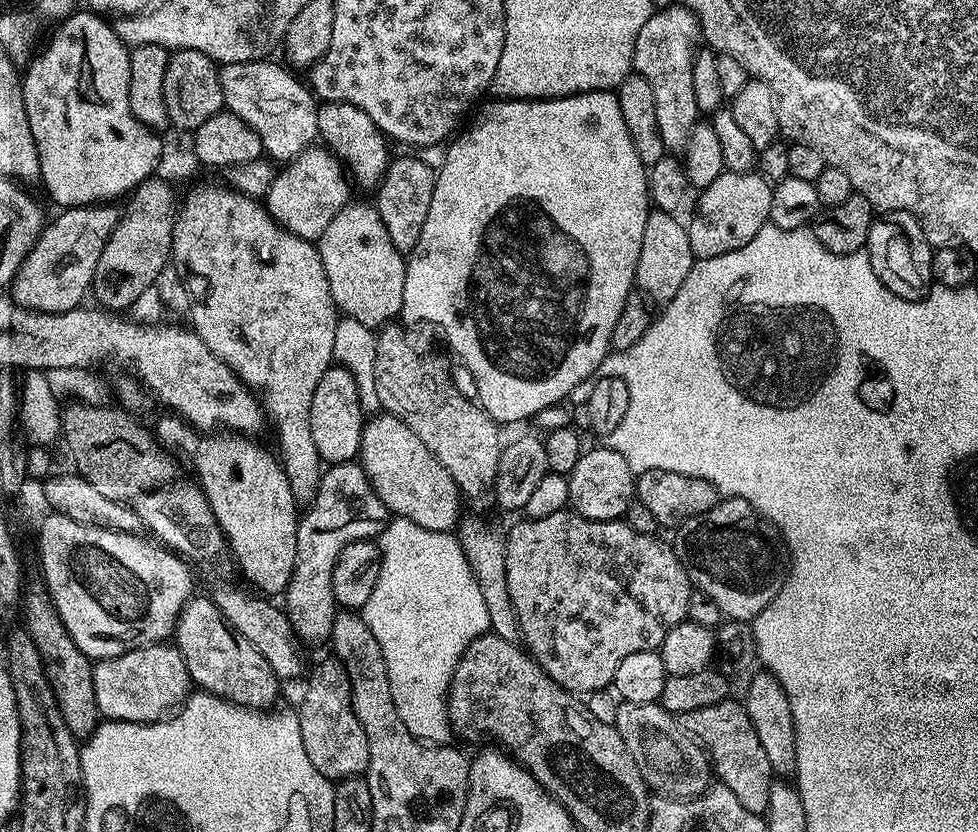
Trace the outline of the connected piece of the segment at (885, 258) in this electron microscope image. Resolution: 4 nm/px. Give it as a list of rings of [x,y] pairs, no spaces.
[[[885,212],[877,215],[870,226],[866,251],[874,274],[898,298],[919,300],[928,295],[933,287],[932,255],[933,247],[929,244],[922,226],[909,212]]]

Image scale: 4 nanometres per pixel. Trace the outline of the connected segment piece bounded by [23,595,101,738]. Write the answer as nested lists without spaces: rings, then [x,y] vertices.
[[[43,595],[36,596],[28,605],[25,603],[23,623],[28,629],[30,638],[34,638],[34,646],[44,655],[47,661],[47,670],[52,682],[52,689],[56,695],[58,706],[62,710],[62,718],[66,726],[77,738],[87,738],[96,729],[101,719],[100,711],[94,698],[93,661],[85,652],[78,650],[74,638],[66,630],[62,618],[56,613],[51,600]]]

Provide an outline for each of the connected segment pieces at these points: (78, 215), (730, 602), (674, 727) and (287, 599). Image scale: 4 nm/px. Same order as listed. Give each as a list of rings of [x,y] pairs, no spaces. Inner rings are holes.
[[[101,202],[99,204],[84,204],[81,208],[65,208],[63,210],[57,211],[57,216],[47,221],[44,228],[40,232],[40,237],[38,242],[30,250],[30,254],[22,262],[22,266],[18,270],[18,274],[12,279],[10,285],[10,295],[16,303],[21,304],[23,308],[32,308],[35,312],[65,312],[71,308],[79,308],[85,303],[84,295],[89,295],[90,289],[92,288],[92,279],[94,278],[94,270],[98,266],[98,257],[102,255],[102,246],[106,246],[106,242],[110,238],[110,234],[118,226],[120,221],[121,209],[119,207],[115,208],[115,203],[112,202]]]
[[[721,499],[710,510],[706,510],[706,514],[698,514],[682,522],[675,529],[674,536],[676,556],[682,562],[686,574],[699,591],[718,602],[721,617],[751,622],[780,593],[788,580],[790,553],[784,537],[745,500]]]
[[[619,701],[615,728],[634,755],[634,762],[649,789],[673,798],[699,795],[710,782],[710,761],[707,752],[680,728],[675,715],[657,703]]]
[[[359,462],[334,464],[323,469],[320,485],[312,503],[303,509],[296,526],[296,553],[294,554],[294,574],[288,587],[282,593],[282,607],[288,614],[288,621],[292,623],[296,635],[303,641],[320,644],[329,639],[332,634],[334,618],[338,605],[334,598],[334,562],[338,562],[338,554],[350,542],[370,540],[379,537],[390,519],[388,507],[382,502],[375,488],[368,481],[364,472],[364,465]]]

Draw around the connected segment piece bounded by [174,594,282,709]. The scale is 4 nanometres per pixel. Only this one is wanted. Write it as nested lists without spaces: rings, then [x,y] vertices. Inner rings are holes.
[[[193,595],[184,603],[176,619],[174,646],[186,662],[189,681],[197,689],[213,692],[247,708],[267,709],[277,703],[276,695],[282,684],[274,670],[270,670],[270,662],[228,625],[216,603],[207,595]]]

